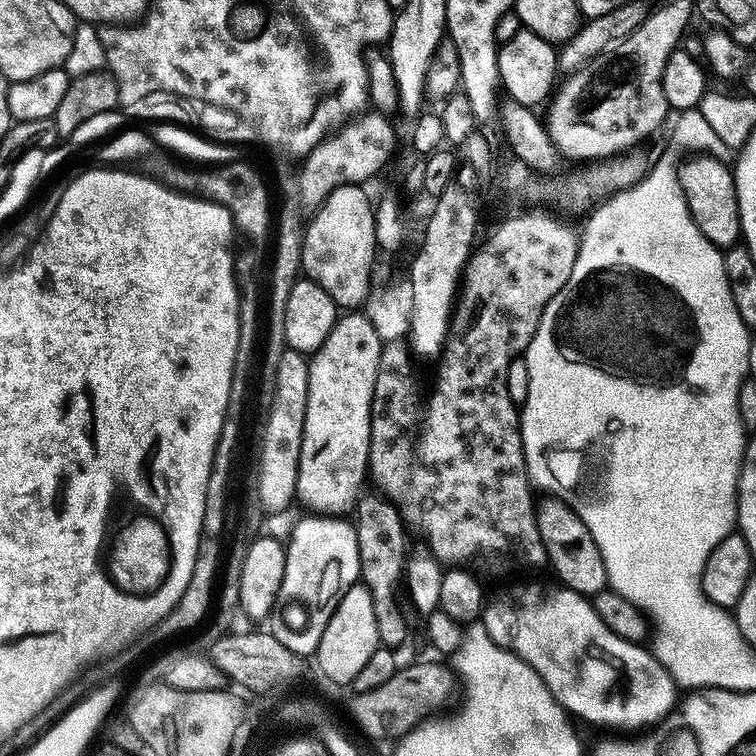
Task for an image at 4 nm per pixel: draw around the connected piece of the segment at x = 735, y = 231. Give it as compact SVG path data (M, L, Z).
M707 154L689 155L689 160L679 161L676 173L686 198L686 206L702 234L717 248L732 247L741 239L740 207L736 193L736 178L733 169L725 161L715 160Z

